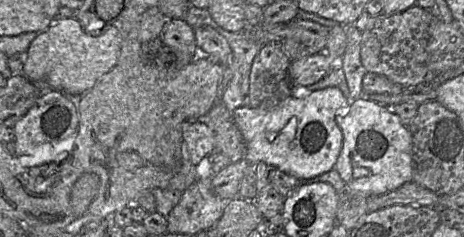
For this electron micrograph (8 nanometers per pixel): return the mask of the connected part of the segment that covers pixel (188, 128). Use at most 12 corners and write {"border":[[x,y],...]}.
{"border":[[186,122],[182,135],[193,165],[216,150],[214,132]]}

